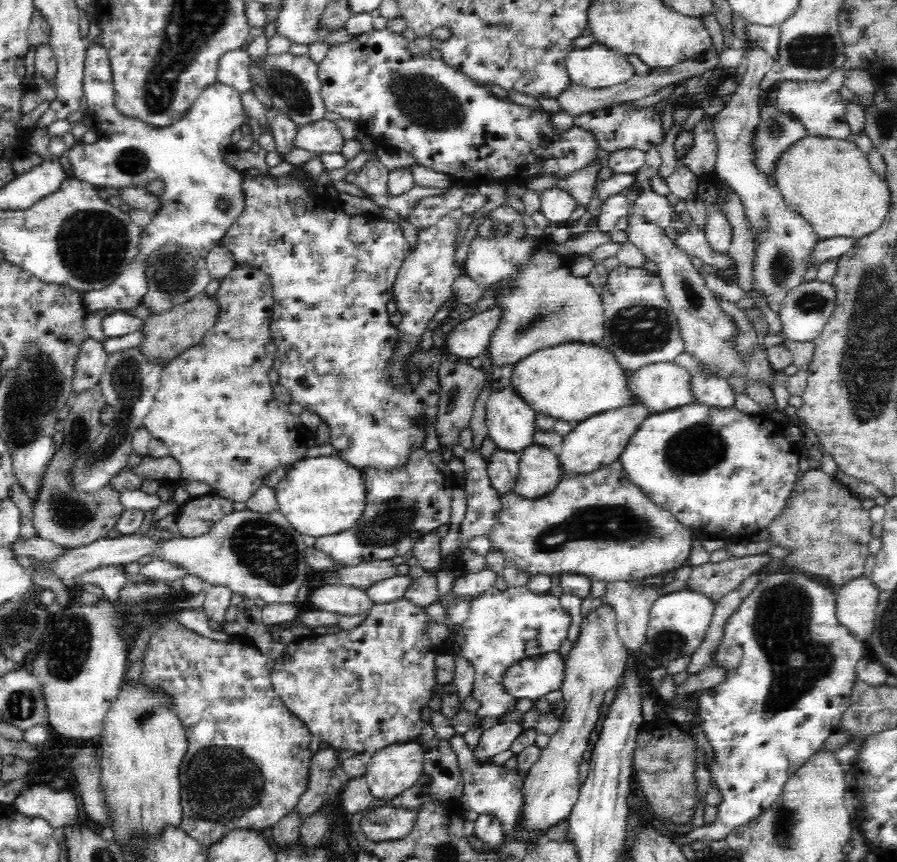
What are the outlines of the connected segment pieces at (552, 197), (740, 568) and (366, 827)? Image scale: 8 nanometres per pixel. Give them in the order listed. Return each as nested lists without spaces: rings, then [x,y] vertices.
[[[556,185],[545,189],[538,194],[540,199],[539,210],[550,225],[564,225],[578,206],[578,199],[574,194],[564,189],[562,185]]]
[[[758,554],[742,558],[730,558],[716,564],[708,561],[702,566],[692,567],[685,590],[700,592],[718,602],[724,596],[740,588],[752,575],[757,574],[770,561],[770,556]]]
[[[422,805],[380,806],[375,810],[369,810],[361,818],[361,827],[369,839],[376,841],[399,839],[413,830],[420,812]]]

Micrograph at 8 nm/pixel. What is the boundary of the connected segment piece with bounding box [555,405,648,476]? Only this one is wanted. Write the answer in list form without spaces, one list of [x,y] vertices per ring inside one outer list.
[[[628,406],[597,414],[573,424],[559,442],[559,449],[555,454],[557,472],[564,474],[590,474],[600,467],[617,460],[617,456],[624,448],[629,436],[636,430],[637,424],[648,416],[648,411],[641,406]]]

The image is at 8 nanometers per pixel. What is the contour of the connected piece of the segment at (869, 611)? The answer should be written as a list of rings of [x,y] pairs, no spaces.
[[[870,578],[850,582],[835,593],[836,619],[859,640],[866,640],[875,630],[878,591]]]

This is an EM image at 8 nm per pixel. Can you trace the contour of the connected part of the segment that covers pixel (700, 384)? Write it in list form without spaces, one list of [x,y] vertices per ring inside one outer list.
[[[695,371],[696,402],[706,403],[723,409],[736,406],[736,393],[728,381],[720,378],[704,377]]]

